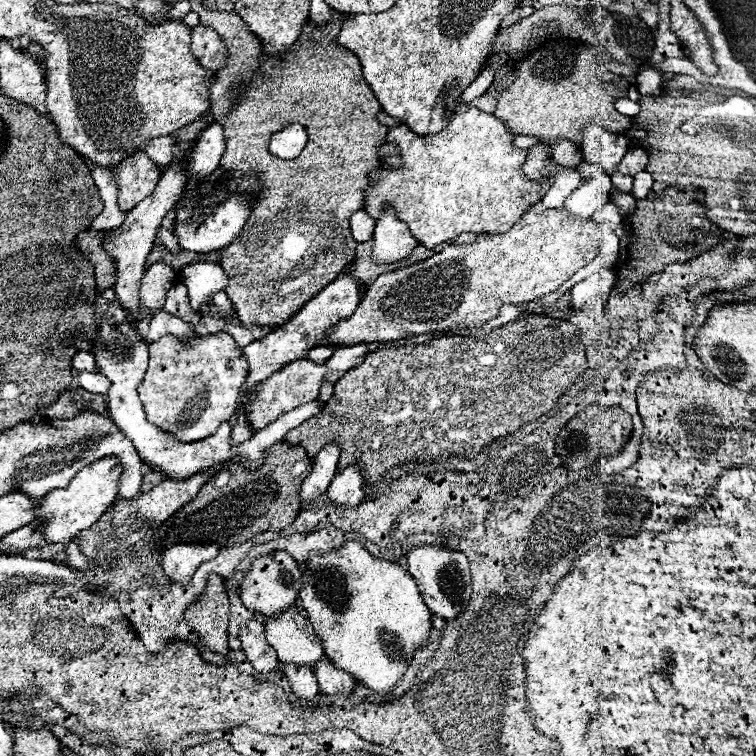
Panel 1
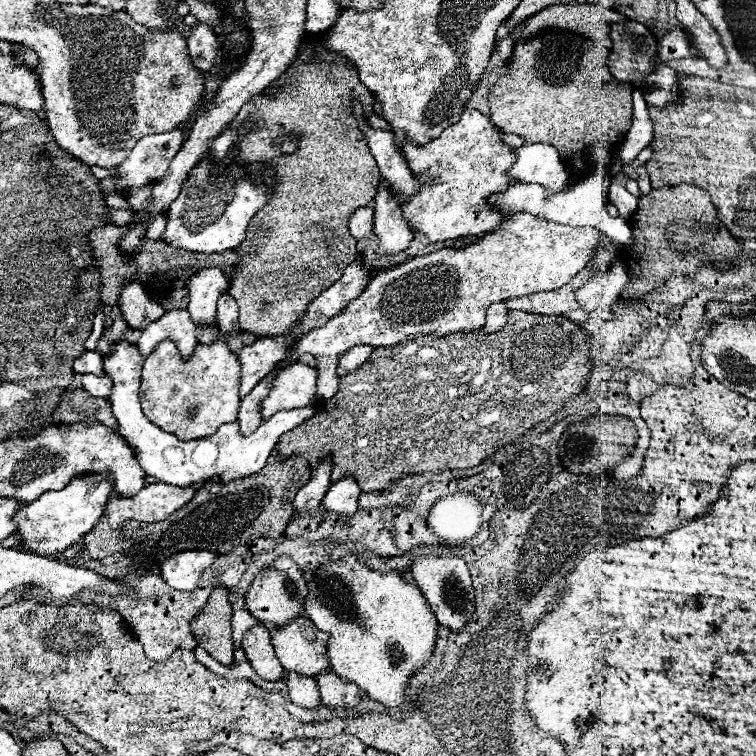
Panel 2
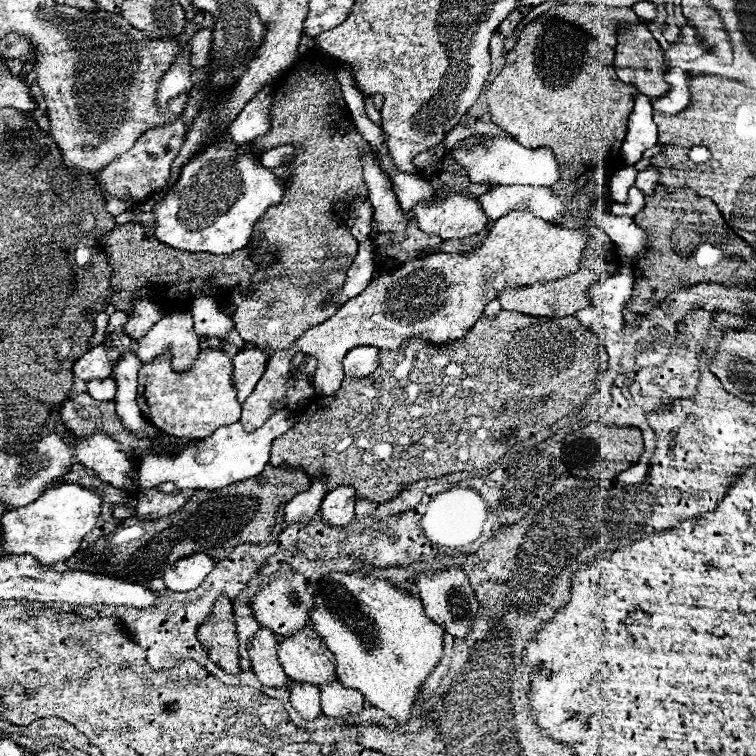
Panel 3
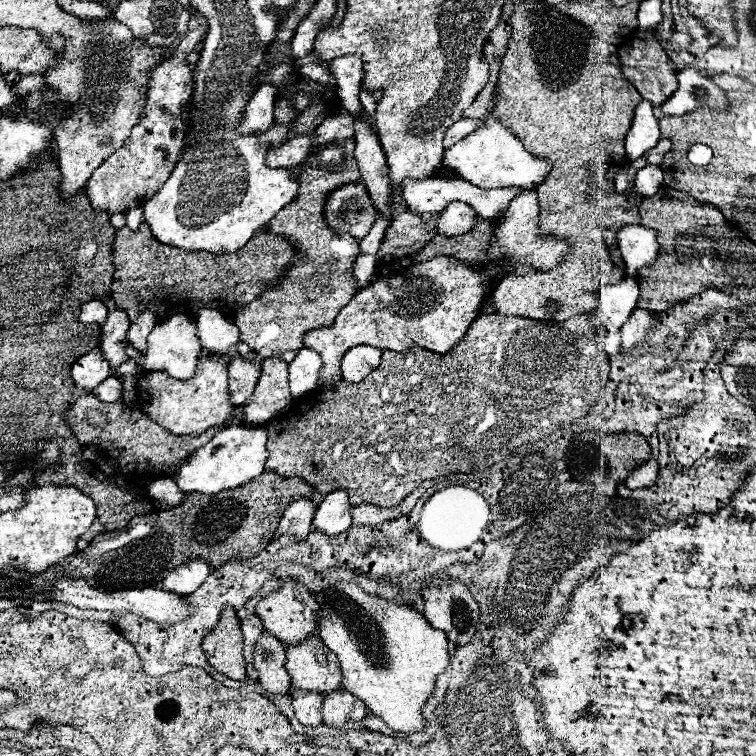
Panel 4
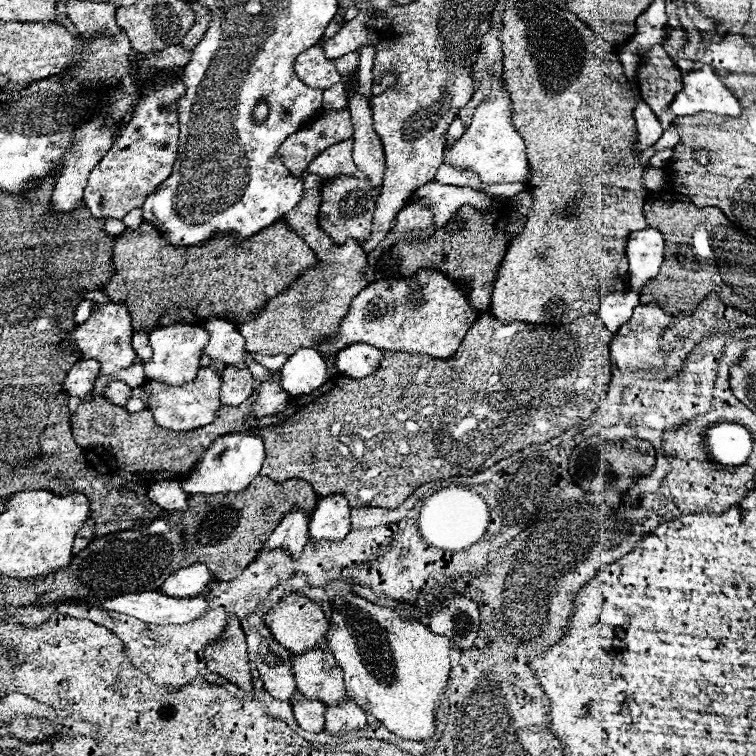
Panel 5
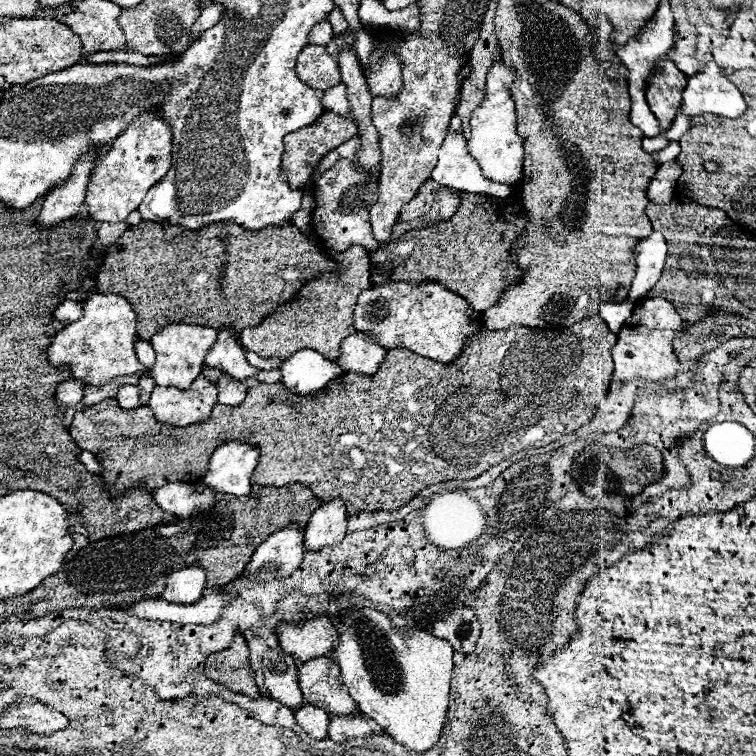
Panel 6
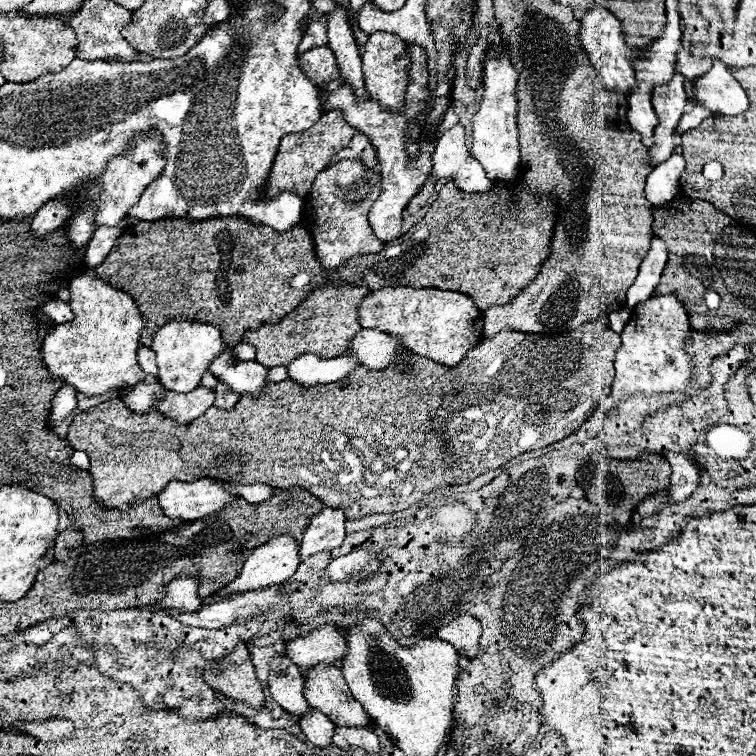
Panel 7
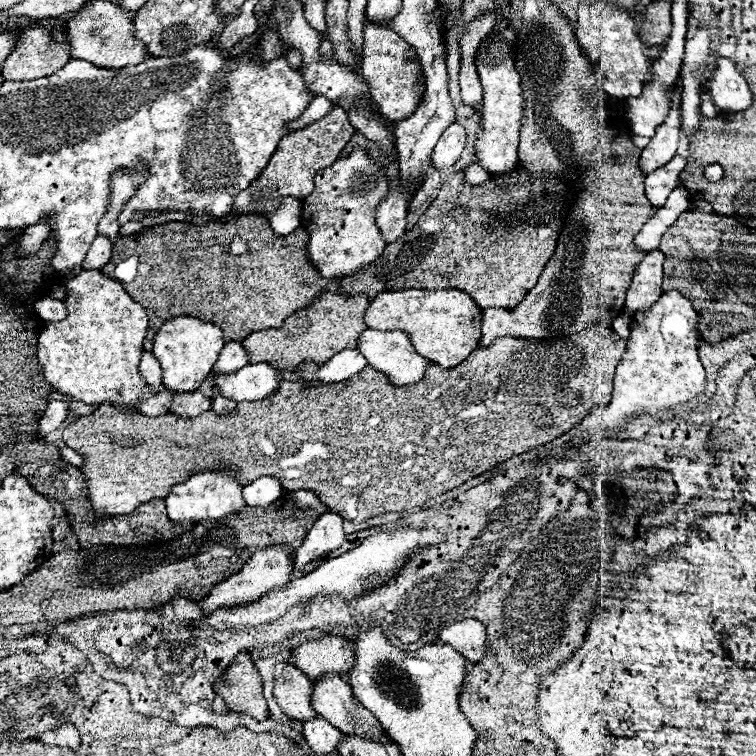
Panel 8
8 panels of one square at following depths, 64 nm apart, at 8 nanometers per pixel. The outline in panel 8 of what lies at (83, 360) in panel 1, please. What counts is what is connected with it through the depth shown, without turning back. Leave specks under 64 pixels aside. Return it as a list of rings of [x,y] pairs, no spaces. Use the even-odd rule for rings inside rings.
[[[52,400],[44,412],[44,416],[40,418],[40,424],[38,424],[38,436],[46,436],[50,434],[52,430],[56,430],[68,416],[68,402],[64,400]]]

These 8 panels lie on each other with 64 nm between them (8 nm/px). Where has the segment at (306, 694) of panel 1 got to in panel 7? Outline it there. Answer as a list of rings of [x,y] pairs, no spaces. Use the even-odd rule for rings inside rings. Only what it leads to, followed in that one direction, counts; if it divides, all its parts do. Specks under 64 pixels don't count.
[[[312,710],[312,712],[304,714],[304,716],[300,716],[298,724],[300,724],[302,732],[308,736],[308,740],[312,744],[316,744],[316,746],[330,746],[332,744],[334,724],[322,712]]]

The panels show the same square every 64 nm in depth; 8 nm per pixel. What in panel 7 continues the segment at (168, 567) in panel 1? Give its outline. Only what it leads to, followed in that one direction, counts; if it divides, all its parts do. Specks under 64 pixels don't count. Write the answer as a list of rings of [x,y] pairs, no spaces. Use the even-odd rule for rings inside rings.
[[[182,574],[170,580],[168,584],[168,592],[162,600],[164,608],[176,608],[176,610],[190,610],[196,612],[196,608],[200,608],[202,598],[198,596],[198,578]]]

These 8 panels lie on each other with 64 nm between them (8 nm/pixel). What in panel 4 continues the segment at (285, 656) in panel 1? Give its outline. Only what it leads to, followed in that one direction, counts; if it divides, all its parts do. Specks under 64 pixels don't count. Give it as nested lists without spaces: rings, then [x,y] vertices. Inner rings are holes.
[[[308,636],[300,644],[288,644],[284,650],[284,666],[292,678],[294,688],[316,690],[320,694],[340,688],[338,660],[318,636]]]

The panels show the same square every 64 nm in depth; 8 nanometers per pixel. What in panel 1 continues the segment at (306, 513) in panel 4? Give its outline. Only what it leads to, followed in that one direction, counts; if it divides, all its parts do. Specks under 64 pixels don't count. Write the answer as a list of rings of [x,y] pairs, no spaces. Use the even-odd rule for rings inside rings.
[[[336,442],[326,444],[314,458],[314,466],[312,472],[304,478],[302,482],[302,502],[310,504],[316,498],[320,498],[328,484],[332,482],[332,478],[336,476],[336,468],[338,468],[338,460],[340,460],[340,448]]]

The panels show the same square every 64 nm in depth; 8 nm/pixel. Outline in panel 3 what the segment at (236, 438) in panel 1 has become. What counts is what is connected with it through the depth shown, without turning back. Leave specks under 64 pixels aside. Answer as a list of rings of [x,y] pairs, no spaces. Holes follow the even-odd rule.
[[[512,210],[494,222],[482,246],[474,252],[438,252],[404,262],[396,272],[374,278],[362,294],[344,302],[332,318],[306,330],[292,348],[274,352],[264,376],[242,404],[240,424],[246,432],[254,432],[274,410],[272,402],[284,398],[284,376],[292,370],[292,356],[300,352],[314,356],[318,360],[316,392],[332,396],[344,380],[342,358],[348,350],[362,344],[376,346],[378,350],[396,350],[408,338],[424,338],[434,344],[462,338],[482,318],[486,304],[496,300],[504,288],[524,288],[544,280],[554,282],[576,272],[588,244],[586,240],[588,236],[580,228],[558,228],[528,210]]]

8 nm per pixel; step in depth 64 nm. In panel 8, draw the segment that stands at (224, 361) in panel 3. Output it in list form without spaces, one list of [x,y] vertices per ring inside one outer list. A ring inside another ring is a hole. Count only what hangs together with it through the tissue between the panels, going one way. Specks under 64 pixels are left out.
[[[196,390],[196,392],[186,392],[186,394],[176,394],[170,400],[168,410],[176,416],[182,416],[182,418],[194,418],[210,408],[212,408],[212,400]]]

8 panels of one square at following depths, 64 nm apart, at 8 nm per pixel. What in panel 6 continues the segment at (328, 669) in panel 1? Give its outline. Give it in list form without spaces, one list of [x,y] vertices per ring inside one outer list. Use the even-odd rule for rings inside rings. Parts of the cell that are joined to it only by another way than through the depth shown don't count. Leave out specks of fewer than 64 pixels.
[[[354,712],[348,716],[330,716],[328,738],[334,742],[344,742],[358,736],[370,736],[372,728],[368,726],[362,712]]]

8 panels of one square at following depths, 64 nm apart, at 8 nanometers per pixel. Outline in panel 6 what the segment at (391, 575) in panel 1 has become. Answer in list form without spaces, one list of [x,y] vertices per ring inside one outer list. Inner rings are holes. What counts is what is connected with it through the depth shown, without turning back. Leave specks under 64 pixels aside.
[[[356,606],[338,618],[338,644],[334,658],[342,668],[342,680],[350,690],[352,700],[368,718],[376,720],[386,734],[390,734],[396,742],[404,744],[414,752],[424,752],[438,742],[442,732],[442,722],[446,718],[448,708],[448,692],[450,692],[450,674],[452,674],[452,654],[454,648],[448,640],[432,636],[428,630],[414,628],[404,630],[396,628],[388,614]]]

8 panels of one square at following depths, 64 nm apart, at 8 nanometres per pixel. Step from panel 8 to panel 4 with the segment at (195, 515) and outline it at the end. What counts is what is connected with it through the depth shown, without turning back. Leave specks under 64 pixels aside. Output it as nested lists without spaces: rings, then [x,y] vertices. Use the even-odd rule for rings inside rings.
[[[158,478],[156,482],[152,482],[148,486],[148,494],[160,502],[166,502],[170,506],[178,506],[182,504],[184,496],[182,496],[182,490],[176,486],[174,480],[170,478]]]

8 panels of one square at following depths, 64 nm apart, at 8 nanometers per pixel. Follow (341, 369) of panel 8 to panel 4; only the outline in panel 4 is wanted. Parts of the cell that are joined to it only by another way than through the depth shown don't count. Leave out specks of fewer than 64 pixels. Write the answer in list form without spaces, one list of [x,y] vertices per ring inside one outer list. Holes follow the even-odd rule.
[[[310,348],[298,350],[296,360],[288,364],[290,392],[294,398],[300,398],[302,394],[316,390],[320,366],[322,366],[322,360],[314,350],[310,350]]]

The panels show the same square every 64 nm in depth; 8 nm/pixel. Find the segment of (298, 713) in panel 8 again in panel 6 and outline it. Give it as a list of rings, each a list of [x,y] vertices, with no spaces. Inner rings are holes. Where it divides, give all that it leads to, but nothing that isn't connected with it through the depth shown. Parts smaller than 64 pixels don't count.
[[[268,648],[262,656],[264,686],[270,698],[294,708],[304,704],[296,678],[296,660],[280,648]]]

